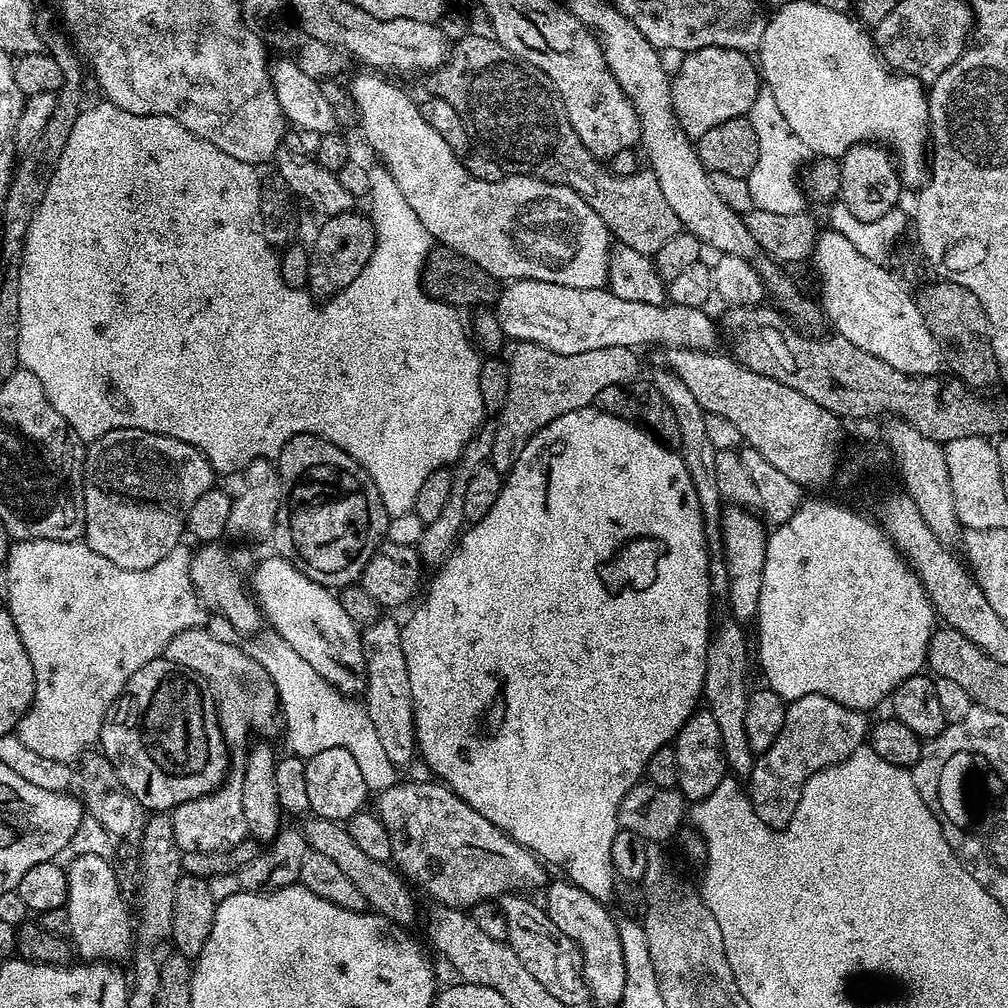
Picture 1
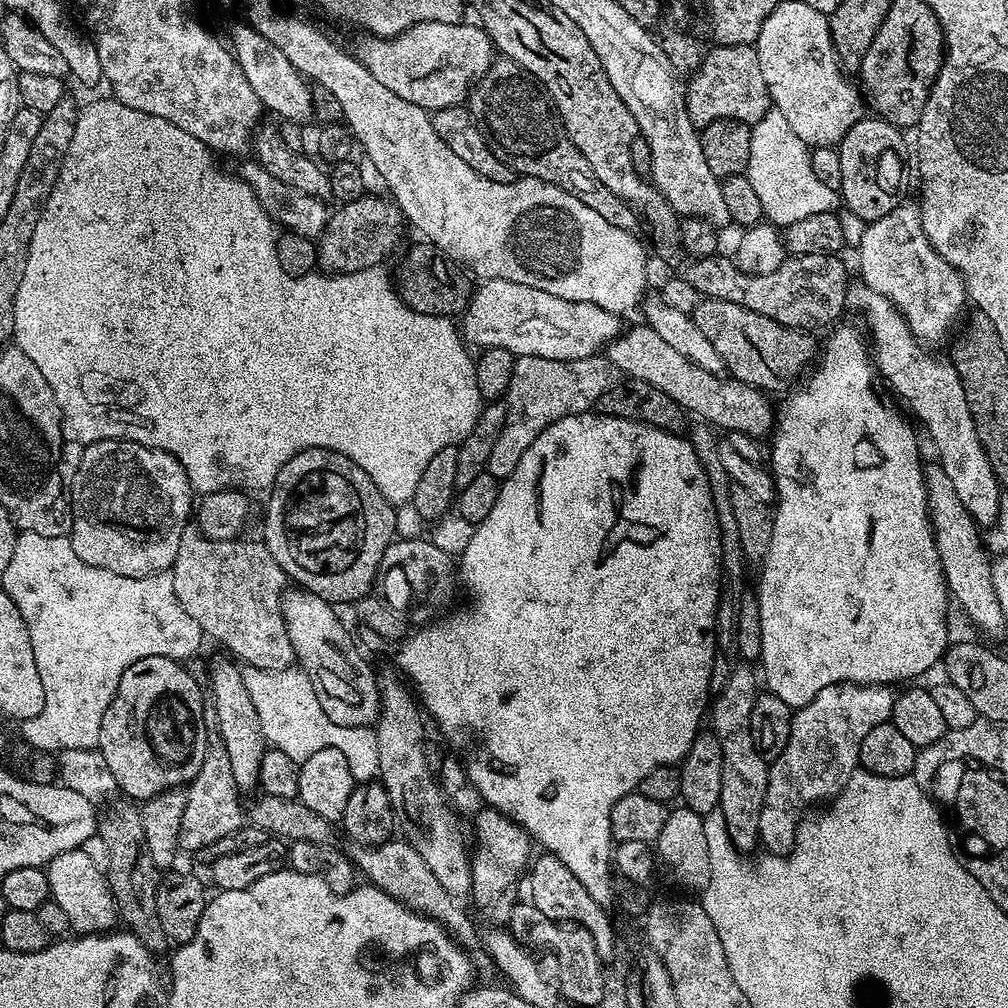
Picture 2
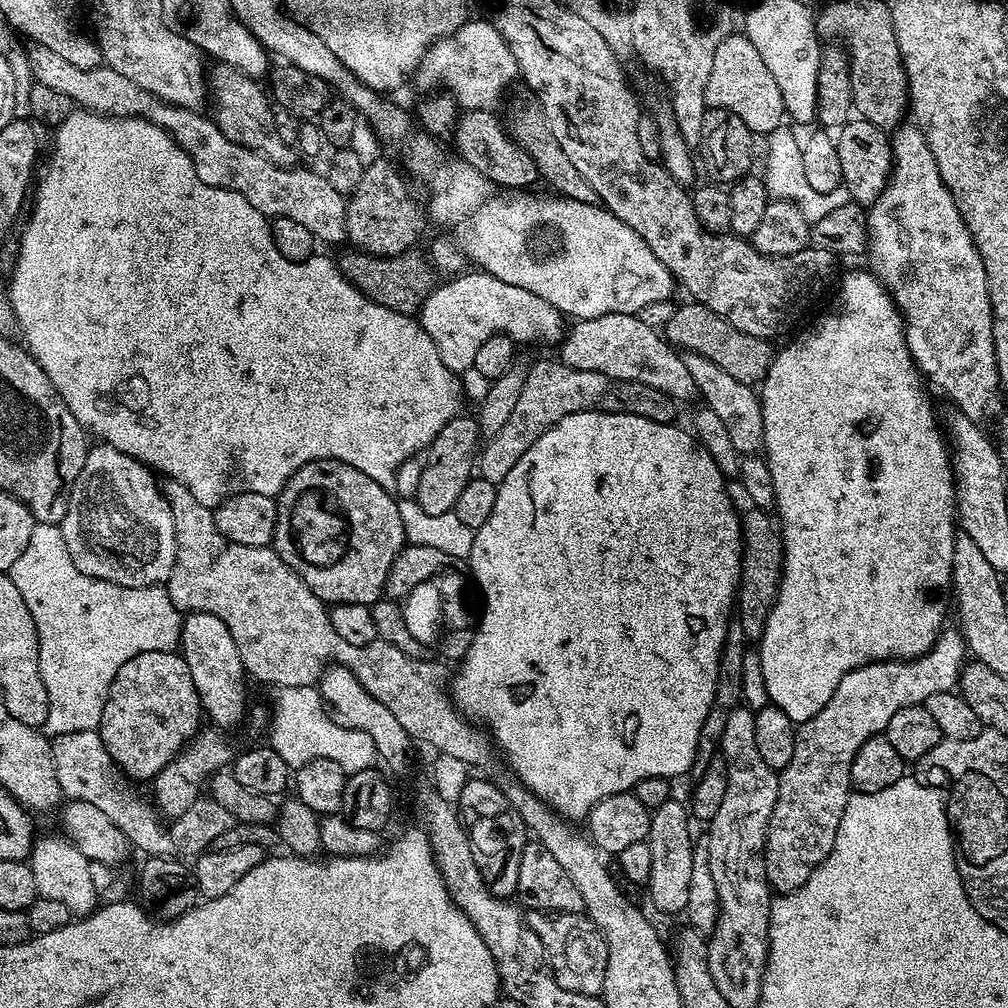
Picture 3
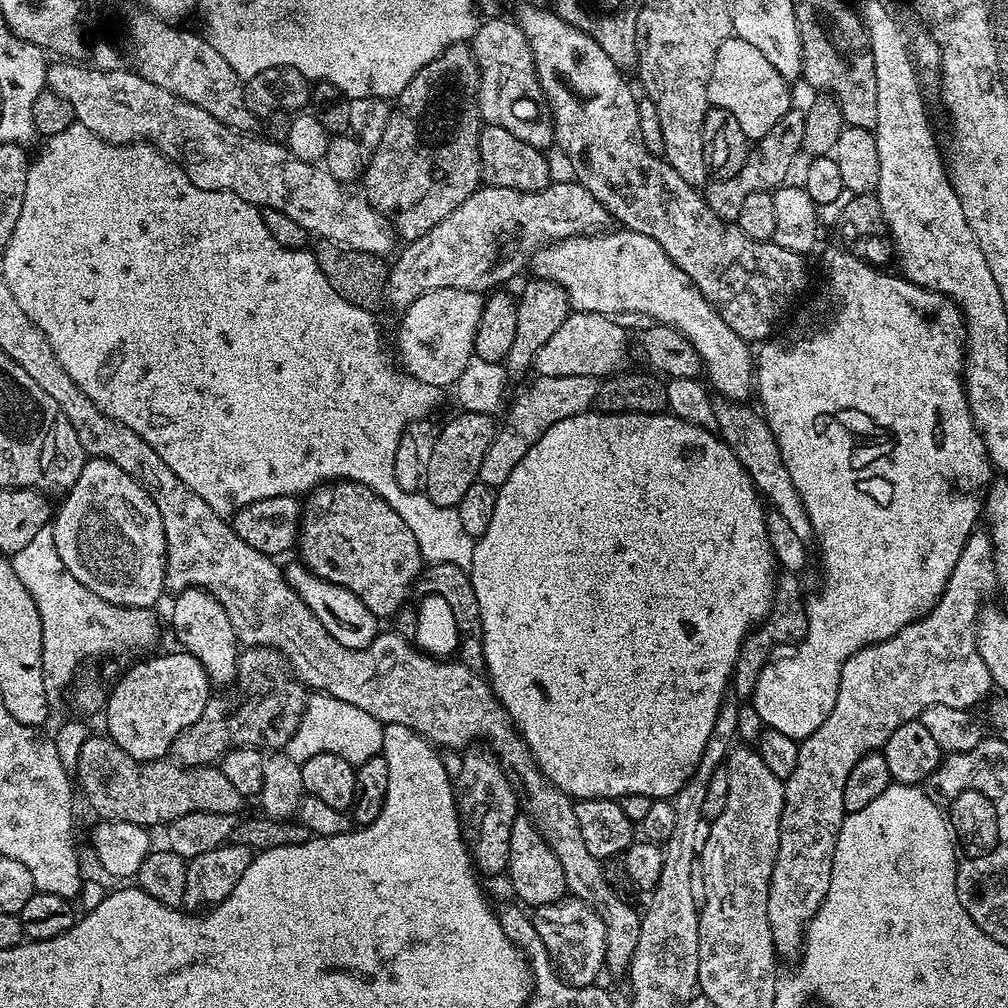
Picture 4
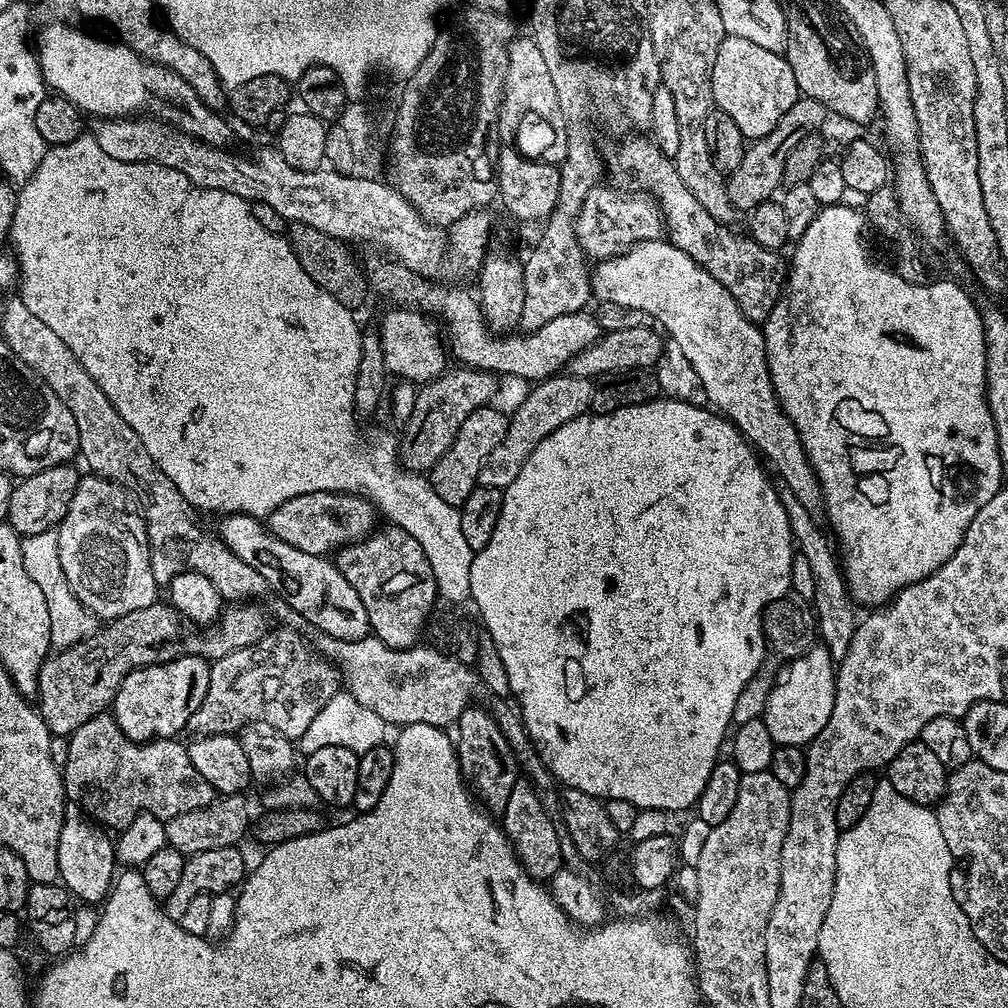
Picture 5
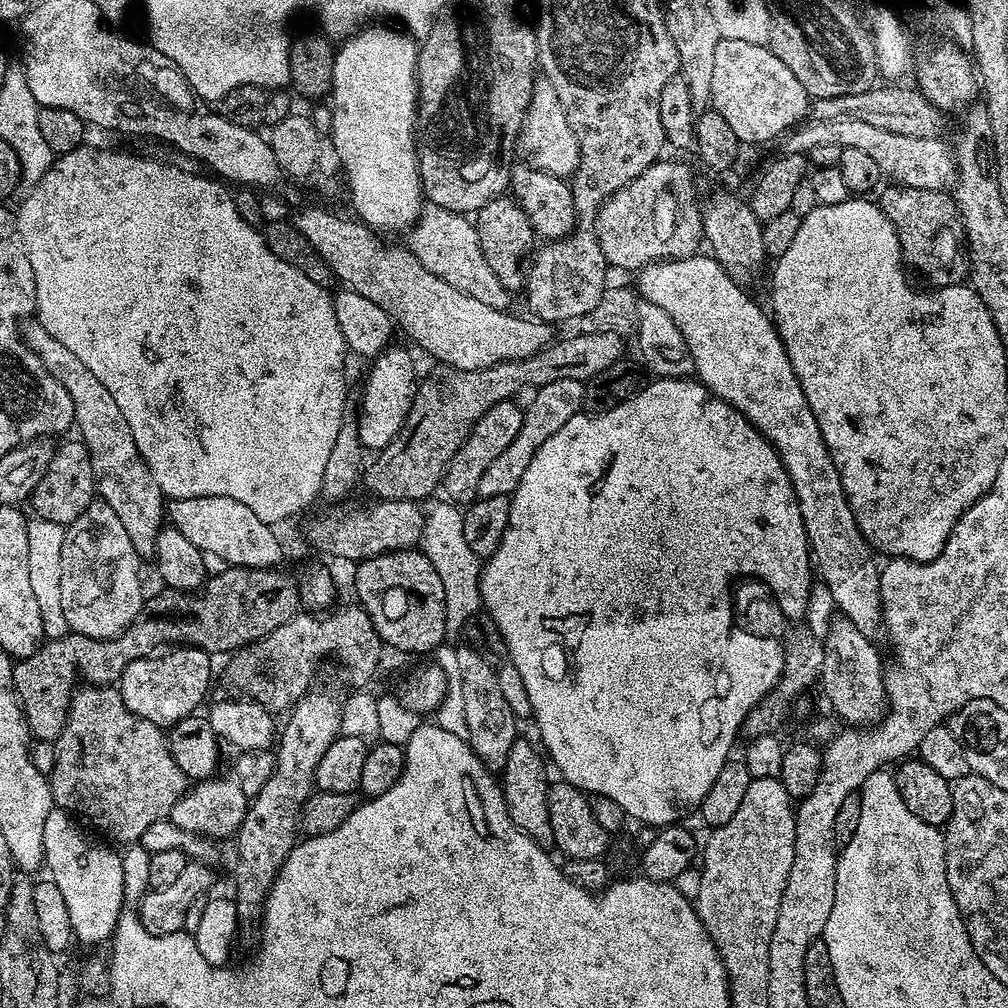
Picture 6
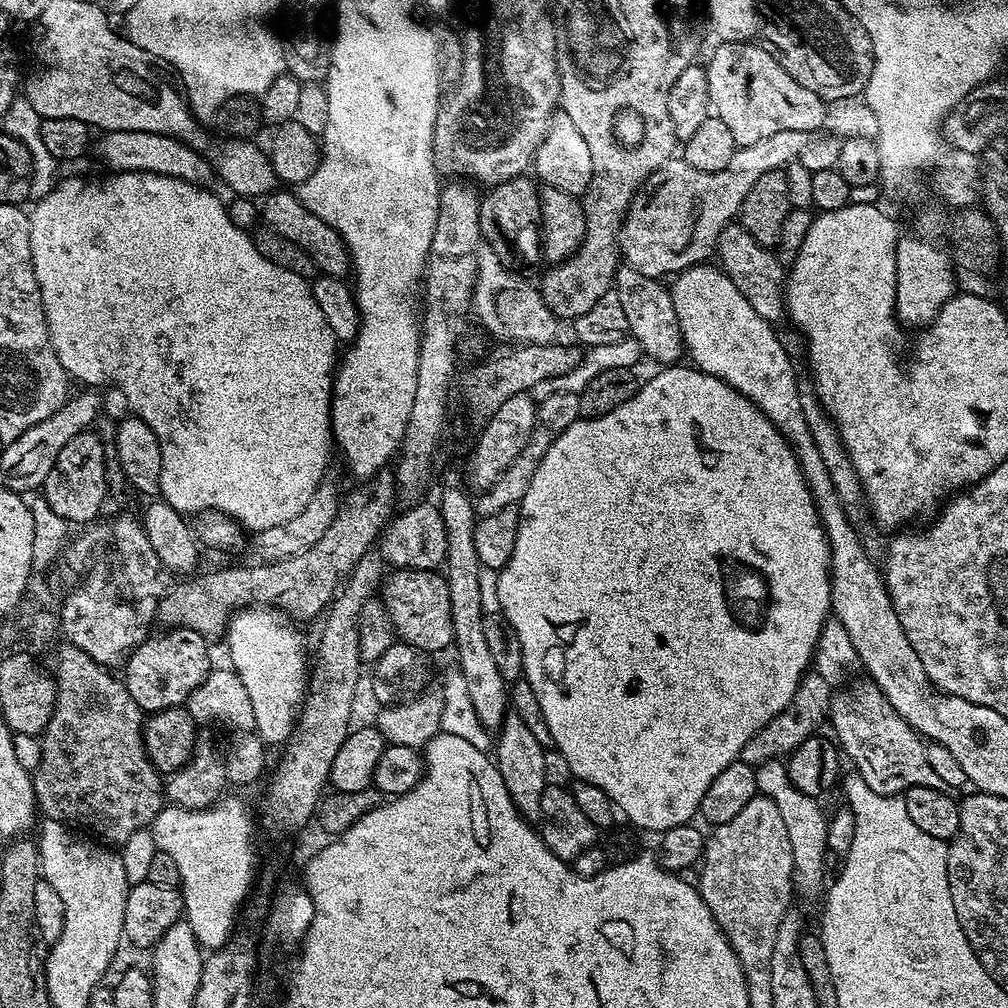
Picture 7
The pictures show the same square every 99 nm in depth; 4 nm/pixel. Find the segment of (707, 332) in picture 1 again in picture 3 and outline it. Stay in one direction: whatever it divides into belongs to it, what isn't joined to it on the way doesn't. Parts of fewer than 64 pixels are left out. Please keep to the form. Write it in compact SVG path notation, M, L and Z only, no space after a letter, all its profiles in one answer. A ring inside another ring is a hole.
M471 271L434 287L418 313L421 326L430 334L434 346L438 346L438 354L450 371L457 374L469 371L478 346L482 346L486 338L508 336L520 346L535 340L556 346L564 339L566 317L546 302L546 298L538 298L538 294L522 290L522 286L510 286L510 282L502 282L502 278L494 278L489 272Z

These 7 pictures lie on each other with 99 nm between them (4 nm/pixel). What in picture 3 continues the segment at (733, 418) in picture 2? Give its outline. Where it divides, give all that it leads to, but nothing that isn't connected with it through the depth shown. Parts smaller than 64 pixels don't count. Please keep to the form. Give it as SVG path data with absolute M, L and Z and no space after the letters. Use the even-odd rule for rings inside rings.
M635 313L602 314L598 318L576 320L567 329L558 345L561 364L574 370L594 370L607 376L609 381L636 381L645 383L662 393L670 394L677 402L697 395L692 376L683 364L682 356L664 339L663 335L646 326Z

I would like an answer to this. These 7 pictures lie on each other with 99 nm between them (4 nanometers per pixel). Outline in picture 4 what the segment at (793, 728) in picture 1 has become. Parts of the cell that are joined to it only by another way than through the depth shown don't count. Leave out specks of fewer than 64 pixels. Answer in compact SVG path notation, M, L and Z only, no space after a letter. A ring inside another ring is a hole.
M973 531L946 582L946 590L941 594L940 601L925 616L898 630L898 634L877 644L867 644L842 666L834 710L830 710L826 722L822 722L814 734L799 741L798 766L794 766L794 774L790 774L790 778L784 781L778 858L774 858L772 885L768 895L770 934L774 938L777 957L784 959L785 956L795 961L801 955L808 922L814 918L830 890L834 850L846 815L842 806L842 790L846 790L846 778L850 770L854 770L854 762L858 762L858 758L868 752L883 749L890 734L894 734L894 730L898 730L898 726L906 721L919 718L926 706L958 706L972 710L980 699L983 701L993 691L990 670L986 670L986 662L982 662L982 654L978 654L976 620L985 603L984 595L995 588L992 539L988 537L987 531Z

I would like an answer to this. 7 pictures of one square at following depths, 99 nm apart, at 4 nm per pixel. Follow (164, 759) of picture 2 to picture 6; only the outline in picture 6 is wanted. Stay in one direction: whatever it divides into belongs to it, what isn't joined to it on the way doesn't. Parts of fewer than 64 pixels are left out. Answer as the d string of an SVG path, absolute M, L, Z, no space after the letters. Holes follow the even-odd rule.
M177 646L163 654L130 662L118 681L122 702L126 702L138 718L146 718L146 722L171 726L185 720L199 709L196 707L203 702L212 684L212 660L213 657L200 648Z

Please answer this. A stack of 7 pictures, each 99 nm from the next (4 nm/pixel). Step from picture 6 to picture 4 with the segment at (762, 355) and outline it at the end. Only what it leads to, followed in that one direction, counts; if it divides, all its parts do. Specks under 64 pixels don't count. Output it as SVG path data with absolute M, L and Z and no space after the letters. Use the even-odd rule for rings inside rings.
M627 230L612 231L571 236L537 248L530 257L531 275L565 288L568 303L577 312L597 312L614 318L622 310L638 310L638 314L650 314L655 323L677 328L691 342L699 363L708 371L707 383L717 393L725 392L729 401L747 401L754 392L754 352L748 349L749 341L738 338L722 322L718 310L670 262L666 250L654 238Z

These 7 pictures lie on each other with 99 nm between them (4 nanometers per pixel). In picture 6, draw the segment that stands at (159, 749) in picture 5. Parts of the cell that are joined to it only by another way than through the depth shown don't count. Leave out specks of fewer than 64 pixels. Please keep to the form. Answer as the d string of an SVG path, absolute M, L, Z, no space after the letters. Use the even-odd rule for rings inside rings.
M116 686L77 687L76 691L72 693L72 705L68 711L68 721L60 737L54 741L54 748L56 748L56 757L52 760L52 772L50 771L53 805L58 808L63 808L69 814L75 814L77 817L85 816L98 831L105 832L109 836L109 838L107 837L109 841L117 840L120 846L135 845L139 841L140 836L154 822L169 819L172 815L174 802L180 800L190 784L188 777L182 774L182 770L178 770L178 762L174 762L174 758L170 754L165 729L154 722L146 722L146 718L138 718L138 714L130 711L126 706L126 702L122 702L122 694L120 693L119 687Z

